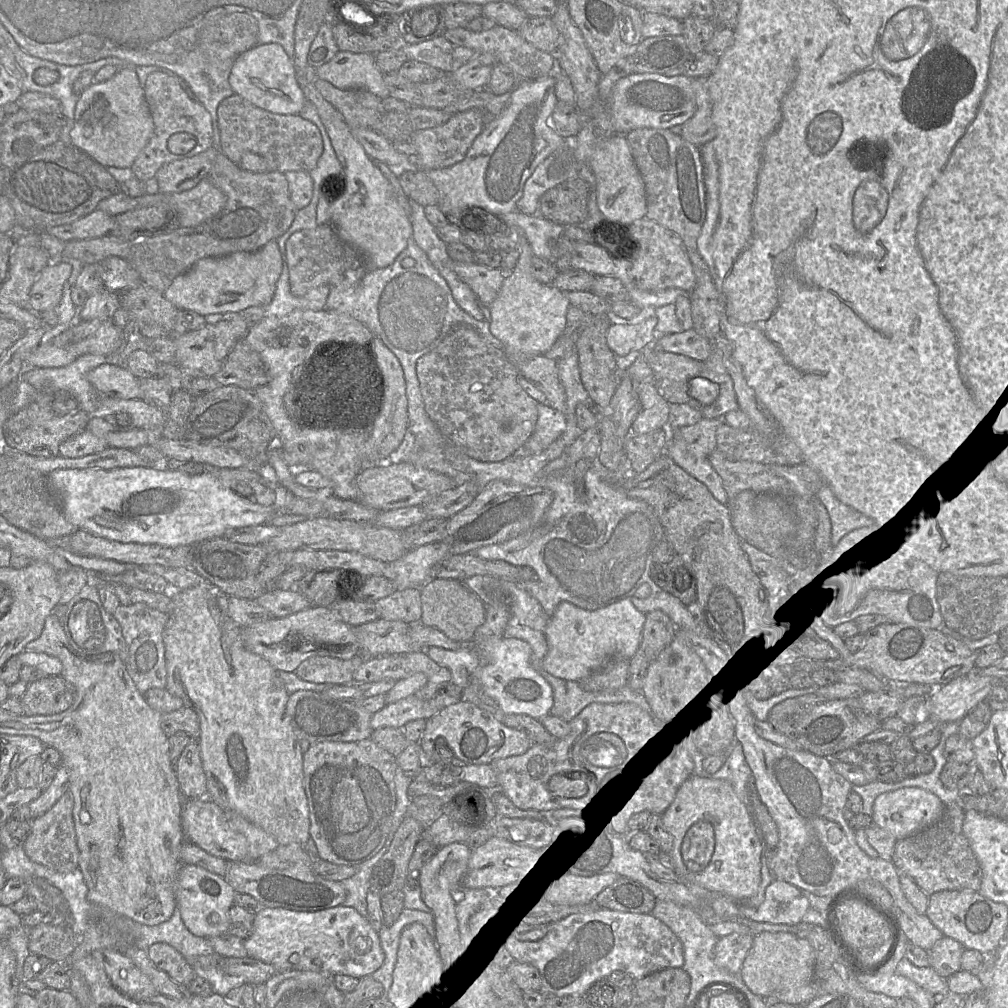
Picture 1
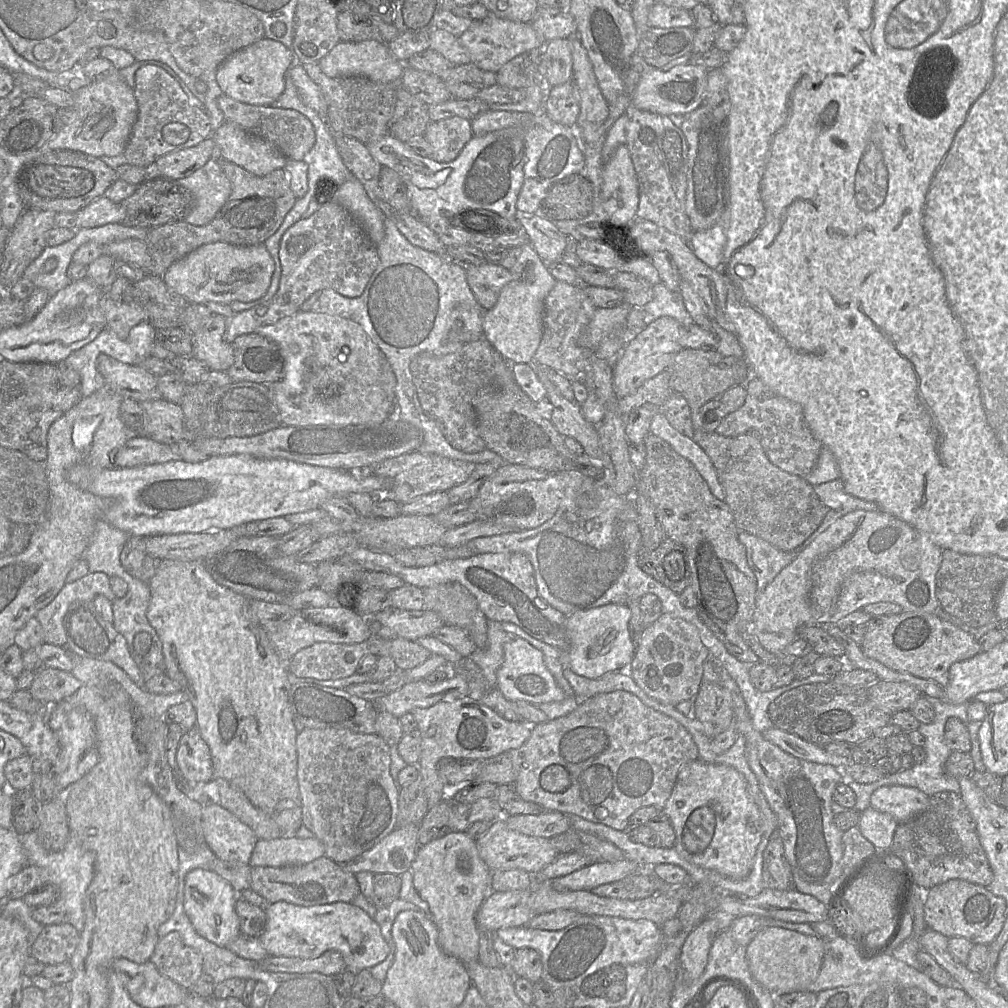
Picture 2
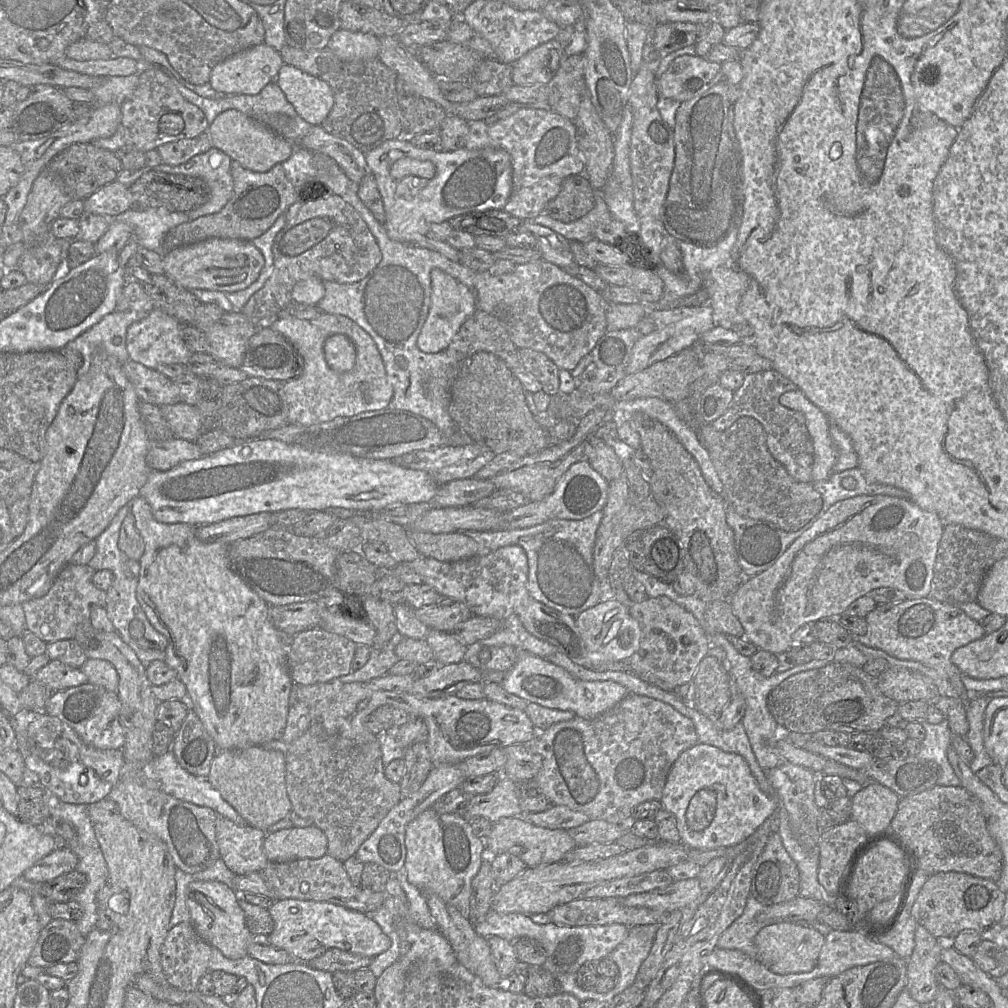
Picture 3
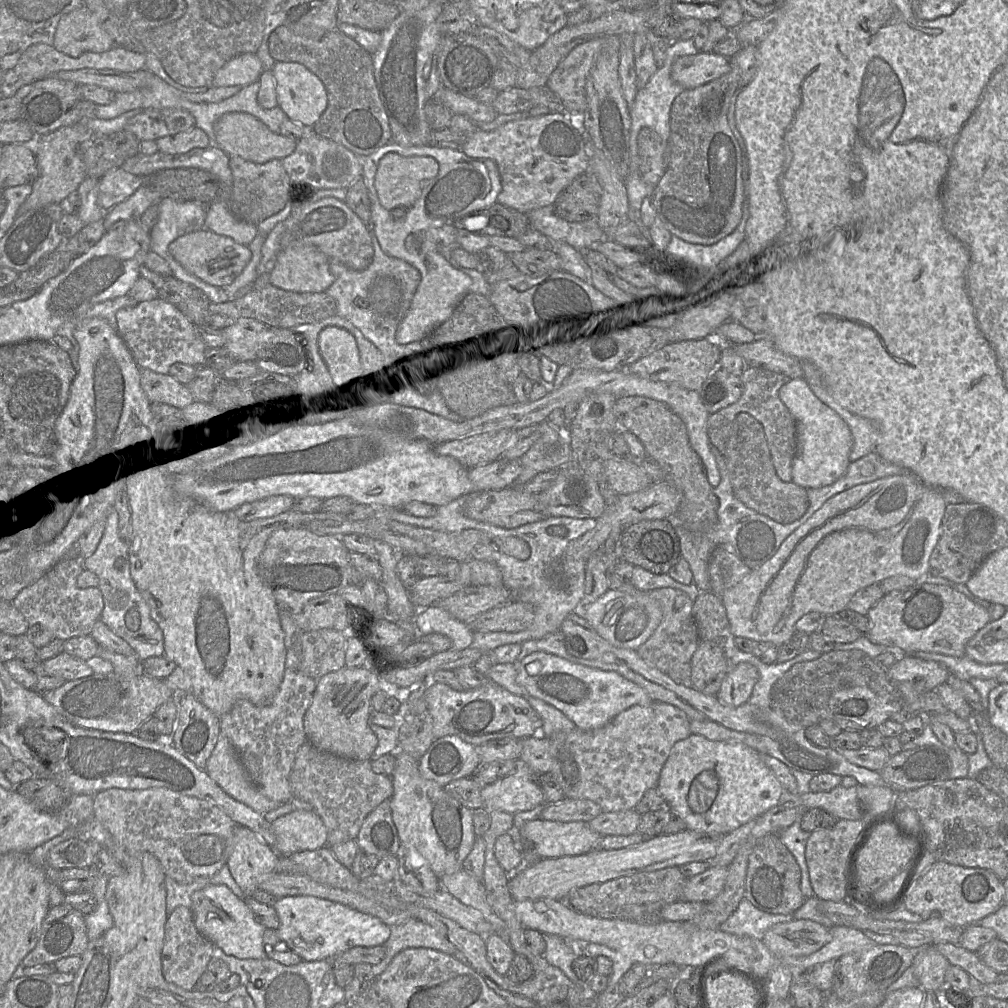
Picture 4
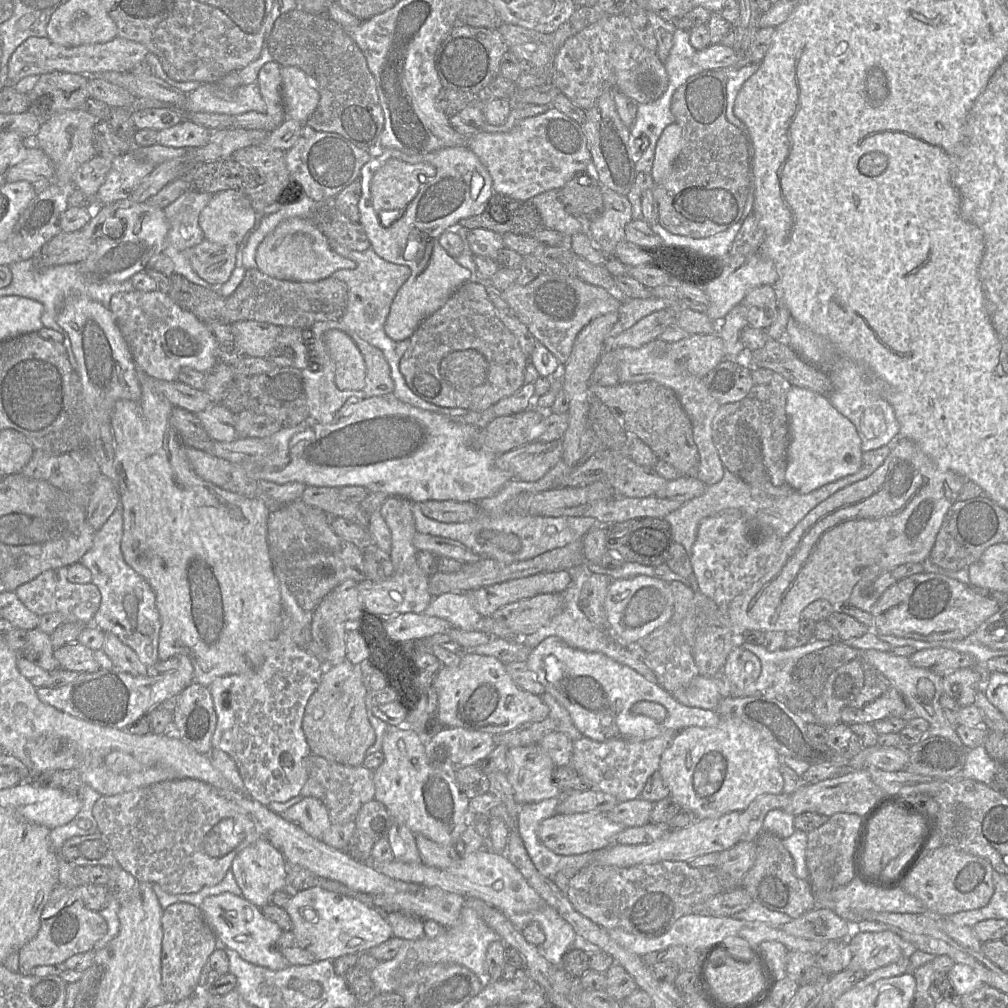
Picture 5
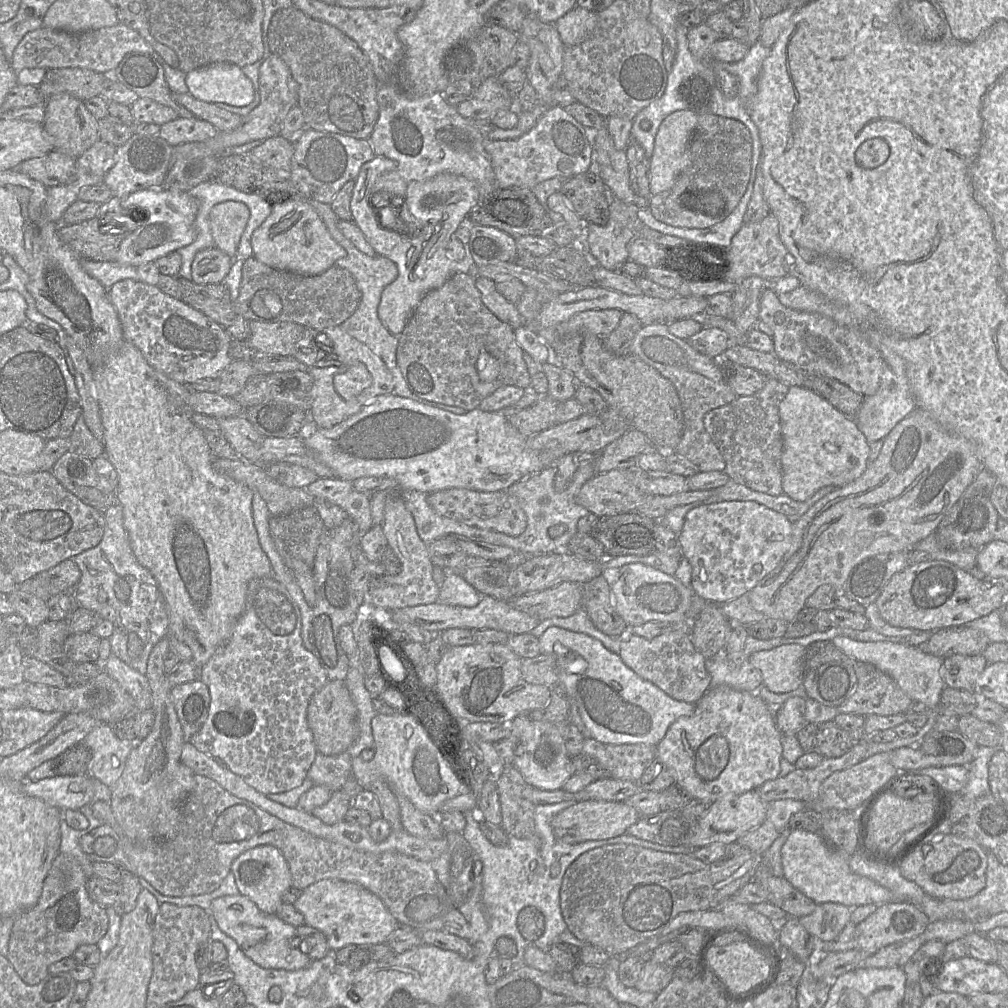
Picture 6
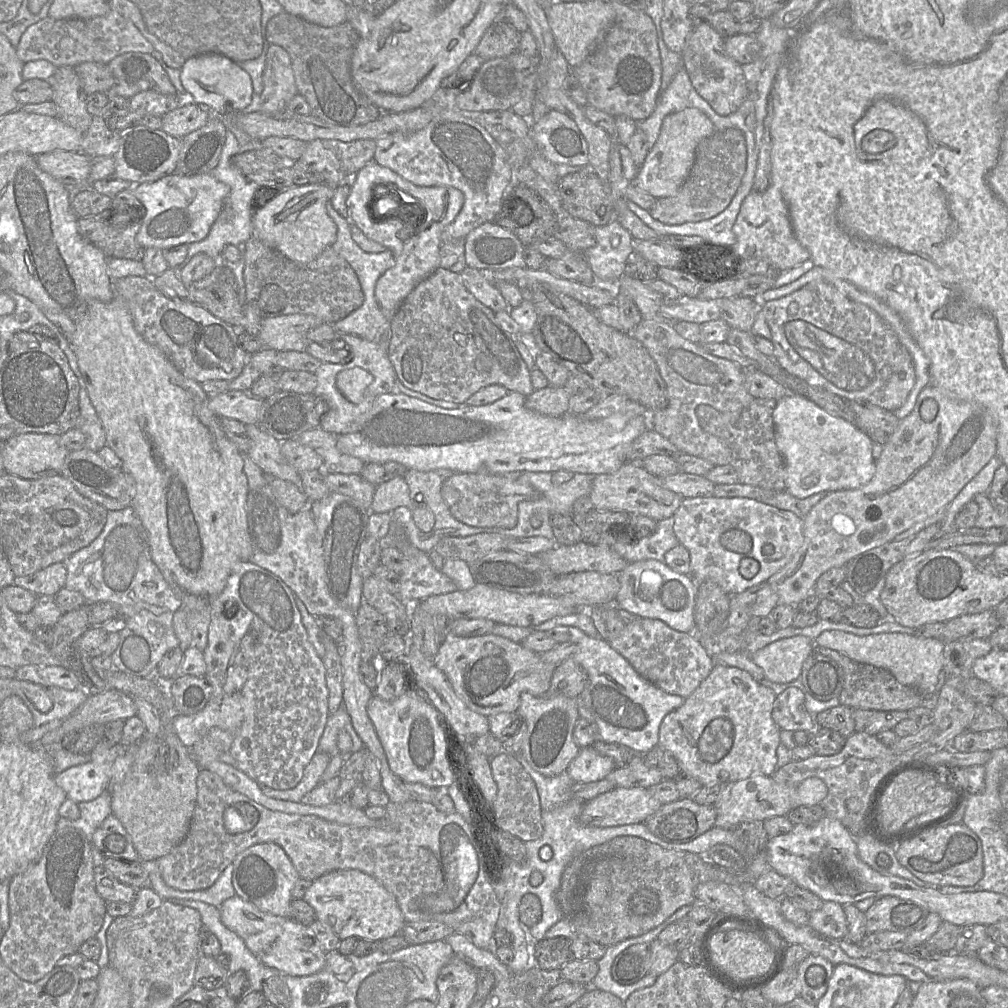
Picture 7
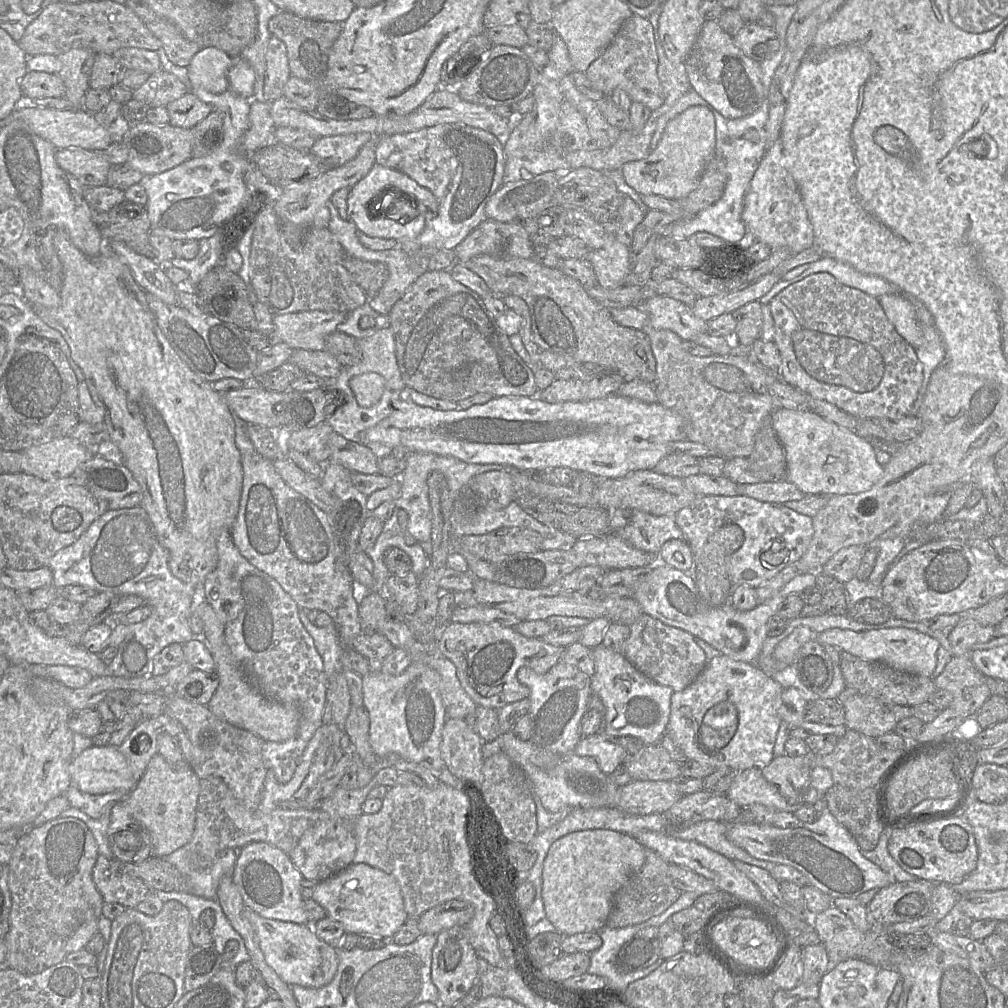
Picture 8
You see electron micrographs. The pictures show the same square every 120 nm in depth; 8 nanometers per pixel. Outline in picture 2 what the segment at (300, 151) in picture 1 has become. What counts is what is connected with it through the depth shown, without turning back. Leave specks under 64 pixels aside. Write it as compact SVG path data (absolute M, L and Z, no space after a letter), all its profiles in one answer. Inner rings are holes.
M225 94L217 99L224 120L232 122L253 136L262 138L275 146L288 160L302 161L313 148L316 140L311 121L293 109L257 106L235 100Z

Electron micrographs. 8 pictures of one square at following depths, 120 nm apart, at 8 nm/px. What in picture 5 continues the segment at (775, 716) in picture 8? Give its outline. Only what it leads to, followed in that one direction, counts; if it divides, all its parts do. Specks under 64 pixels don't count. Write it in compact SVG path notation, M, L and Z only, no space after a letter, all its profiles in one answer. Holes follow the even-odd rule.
M721 718L713 727L692 726L680 730L663 752L659 771L673 800L697 819L717 818L734 811L744 811L762 794L783 792L780 755L754 728L739 719Z

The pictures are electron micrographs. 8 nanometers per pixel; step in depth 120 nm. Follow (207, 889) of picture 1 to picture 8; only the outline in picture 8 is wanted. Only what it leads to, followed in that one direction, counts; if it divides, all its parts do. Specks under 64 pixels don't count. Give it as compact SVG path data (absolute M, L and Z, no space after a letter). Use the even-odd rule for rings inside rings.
M249 908L246 917L256 931L267 964L285 983L318 988L332 981L338 968L338 949L322 941L314 933L312 925L264 918Z

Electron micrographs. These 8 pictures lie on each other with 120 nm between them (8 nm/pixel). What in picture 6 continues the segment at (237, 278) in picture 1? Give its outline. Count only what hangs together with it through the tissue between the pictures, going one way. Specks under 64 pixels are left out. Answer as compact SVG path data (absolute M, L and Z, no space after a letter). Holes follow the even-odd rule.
M217 247L198 251L192 261L192 281L196 284L222 283L232 266L232 258Z

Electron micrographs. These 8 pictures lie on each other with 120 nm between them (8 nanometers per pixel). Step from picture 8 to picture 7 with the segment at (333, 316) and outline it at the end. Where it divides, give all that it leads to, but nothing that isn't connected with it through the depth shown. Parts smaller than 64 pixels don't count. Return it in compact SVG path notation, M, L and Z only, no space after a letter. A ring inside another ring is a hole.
M290 314L261 320L261 331L258 339L264 348L277 352L304 352L307 347L308 332L322 324L315 316Z

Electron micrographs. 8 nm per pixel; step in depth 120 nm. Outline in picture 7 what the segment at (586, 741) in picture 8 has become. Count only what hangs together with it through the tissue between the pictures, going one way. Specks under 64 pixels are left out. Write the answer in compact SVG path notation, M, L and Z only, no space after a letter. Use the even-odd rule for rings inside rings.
M593 746L582 748L567 772L574 783L591 783L604 779L615 769L614 760L600 754Z

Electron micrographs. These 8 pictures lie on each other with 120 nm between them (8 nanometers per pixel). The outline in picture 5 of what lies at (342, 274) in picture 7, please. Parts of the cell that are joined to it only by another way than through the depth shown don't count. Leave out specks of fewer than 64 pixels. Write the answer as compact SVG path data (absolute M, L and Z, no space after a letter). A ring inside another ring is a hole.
M256 267L246 270L236 291L225 300L217 320L229 324L253 320L280 327L309 329L317 322L341 321L347 303L347 285L333 276L314 282L288 281L270 277Z

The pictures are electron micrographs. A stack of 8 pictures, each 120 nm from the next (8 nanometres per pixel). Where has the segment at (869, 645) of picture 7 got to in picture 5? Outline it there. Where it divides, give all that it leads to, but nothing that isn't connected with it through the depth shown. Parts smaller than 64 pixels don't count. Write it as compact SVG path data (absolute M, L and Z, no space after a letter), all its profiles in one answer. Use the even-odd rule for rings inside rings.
M875 649L860 651L862 651L863 659L873 665L894 685L906 705L915 711L917 717L925 719L934 728L949 725L940 705L940 697L943 695L942 677L925 668L913 666L909 658L905 656Z

